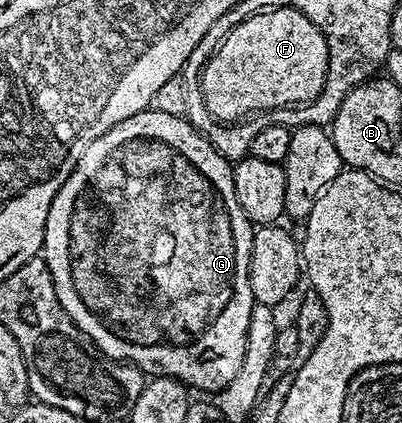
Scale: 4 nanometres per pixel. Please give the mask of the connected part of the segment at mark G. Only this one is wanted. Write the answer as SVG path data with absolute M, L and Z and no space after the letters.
M150 108L115 124L83 152L71 176L67 176L55 200L49 205L45 221L43 257L49 265L59 304L63 304L67 316L71 316L74 324L101 349L102 354L116 362L138 366L146 376L174 378L194 391L216 392L231 384L235 376L239 376L239 368L243 368L243 356L247 352L247 328L251 324L251 312L255 305L249 279L254 229L254 223L250 222L243 208L239 208L230 159L222 155L192 125L188 117Z

